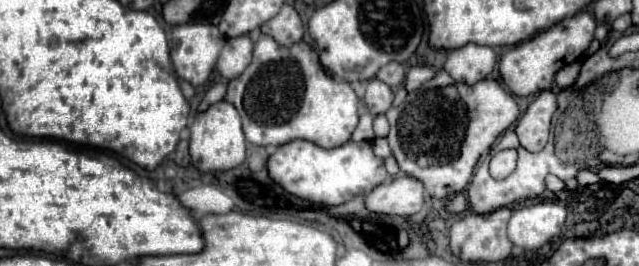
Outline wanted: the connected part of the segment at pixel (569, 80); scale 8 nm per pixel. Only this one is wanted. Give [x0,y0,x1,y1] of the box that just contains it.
[555,61,581,89]

